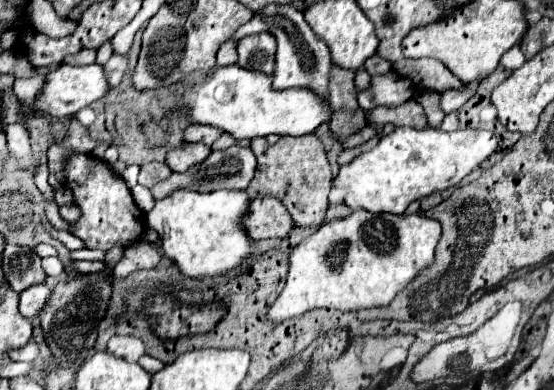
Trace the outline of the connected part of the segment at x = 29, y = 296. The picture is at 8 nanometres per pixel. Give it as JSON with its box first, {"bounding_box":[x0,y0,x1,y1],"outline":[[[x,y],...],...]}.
{"bounding_box":[19,283,51,319],"outline":[[[41,283],[41,285],[33,285],[33,287],[25,289],[25,291],[21,293],[19,313],[21,313],[23,317],[27,317],[27,319],[37,317],[37,315],[45,309],[49,295],[51,295],[51,289],[49,289],[45,283]]]}

